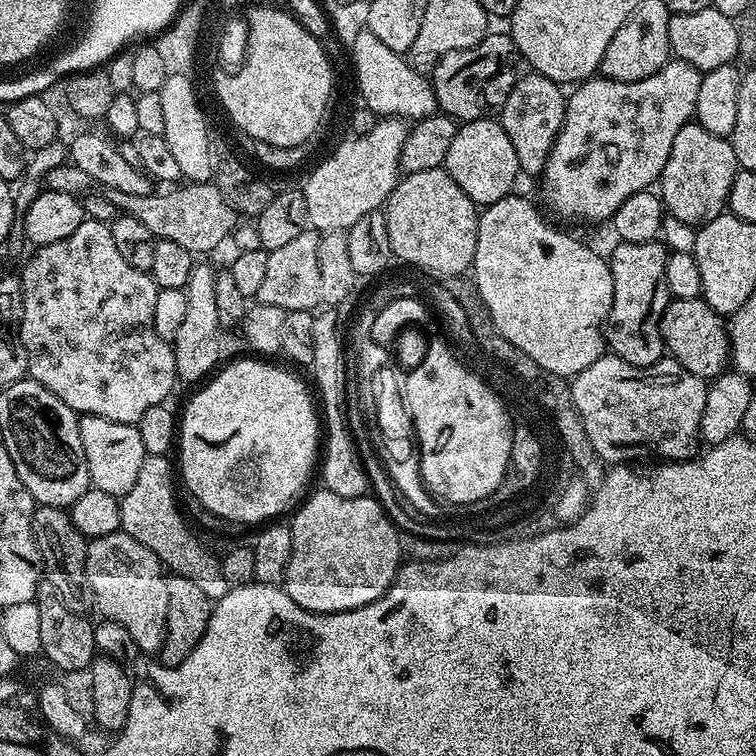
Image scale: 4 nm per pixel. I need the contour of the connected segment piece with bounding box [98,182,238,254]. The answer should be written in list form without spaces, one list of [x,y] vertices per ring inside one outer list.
[[[184,182],[171,190],[154,190],[145,196],[131,196],[122,194],[122,190],[110,190],[109,188],[100,188],[98,193],[116,208],[117,213],[138,218],[138,222],[143,222],[150,230],[150,234],[154,234],[157,240],[178,242],[178,246],[186,246],[186,250],[190,250],[193,254],[214,251],[223,240],[225,243],[231,237],[238,223],[236,210],[212,182]]]

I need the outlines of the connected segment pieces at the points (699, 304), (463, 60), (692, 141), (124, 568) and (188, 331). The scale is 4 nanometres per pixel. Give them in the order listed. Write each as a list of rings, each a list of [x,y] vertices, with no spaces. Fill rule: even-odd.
[[[669,299],[662,314],[660,329],[667,355],[678,361],[686,370],[690,370],[690,374],[711,382],[729,367],[730,349],[725,317],[714,311],[704,299]]]
[[[496,30],[489,31],[482,42],[466,50],[454,50],[446,54],[432,66],[430,73],[437,109],[457,122],[483,120],[499,113],[518,79],[516,60],[518,64],[516,43],[511,35],[507,31]]]
[[[695,122],[682,126],[674,138],[670,158],[666,158],[666,166],[658,181],[658,195],[664,201],[665,213],[693,226],[725,215],[730,186],[737,171],[736,155],[729,139],[710,134]]]
[[[118,531],[93,536],[86,550],[86,574],[95,611],[106,620],[119,622],[134,638],[141,654],[159,653],[166,636],[166,582],[168,576],[154,550],[146,550],[138,538]]]
[[[200,262],[193,263],[186,289],[186,318],[178,330],[178,338],[172,344],[176,375],[181,381],[200,379],[203,381],[211,377],[221,363],[219,360],[222,329],[218,322],[218,309],[214,299],[215,281],[214,268],[208,264],[200,264]]]

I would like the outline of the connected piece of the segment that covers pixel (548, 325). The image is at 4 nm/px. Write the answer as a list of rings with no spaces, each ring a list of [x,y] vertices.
[[[513,194],[502,198],[498,202],[487,205],[479,213],[478,230],[476,231],[476,249],[474,250],[474,258],[470,269],[471,275],[474,277],[476,289],[482,294],[482,302],[486,302],[486,306],[490,310],[490,318],[494,322],[494,326],[502,336],[512,343],[515,348],[522,350],[534,362],[538,362],[538,366],[544,367],[546,370],[571,378],[577,376],[582,370],[586,370],[586,366],[590,366],[599,357],[605,355],[606,341],[604,339],[604,326],[608,319],[608,311],[612,305],[614,298],[614,282],[612,275],[608,269],[607,259],[602,255],[599,256],[594,249],[588,244],[583,244],[580,240],[575,240],[568,232],[559,232],[551,219],[544,220],[545,213],[535,208],[528,200],[523,200],[519,194]]]

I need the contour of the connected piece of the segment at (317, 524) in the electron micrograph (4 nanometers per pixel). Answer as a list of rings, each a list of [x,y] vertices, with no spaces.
[[[329,490],[319,491],[290,520],[292,549],[283,590],[298,602],[298,606],[311,612],[345,612],[373,604],[397,579],[398,554],[401,552],[398,528],[384,513],[379,500],[371,495],[342,498]]]

